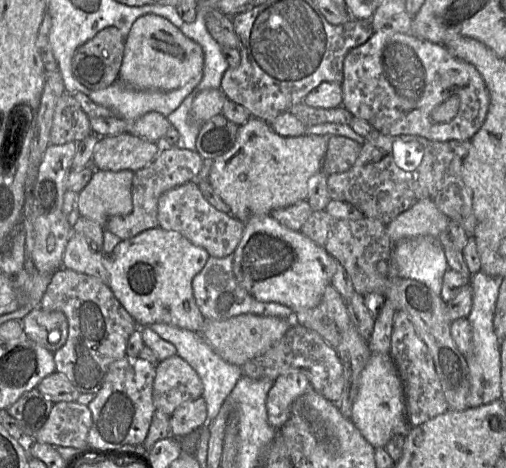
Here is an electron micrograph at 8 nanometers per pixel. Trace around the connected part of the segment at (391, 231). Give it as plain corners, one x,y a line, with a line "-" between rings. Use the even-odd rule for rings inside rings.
424,198
397,216
387,225
386,231
393,244
401,239
423,236
437,239
447,231
449,221
430,198

